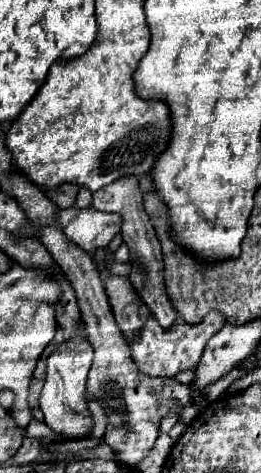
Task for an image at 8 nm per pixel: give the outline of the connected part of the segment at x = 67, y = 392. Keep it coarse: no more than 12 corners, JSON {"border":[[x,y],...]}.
{"border":[[85,335],[47,357],[45,423],[69,439],[91,431]]}

